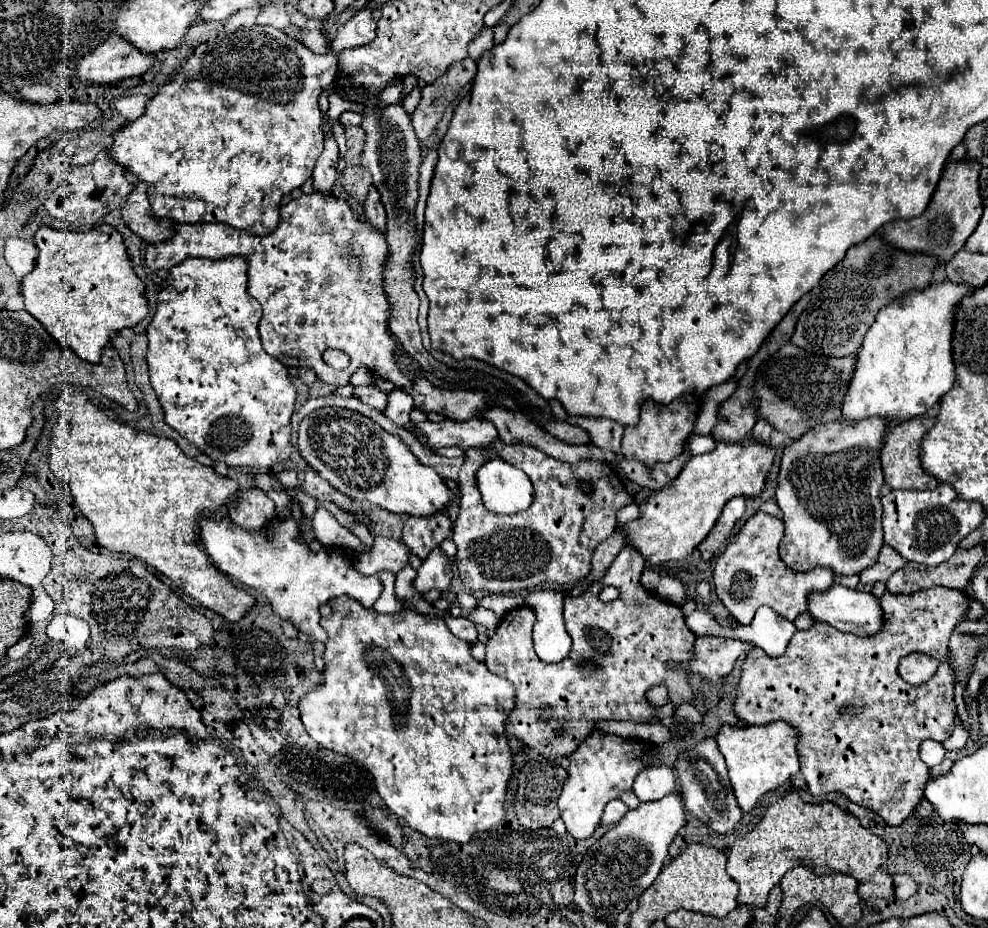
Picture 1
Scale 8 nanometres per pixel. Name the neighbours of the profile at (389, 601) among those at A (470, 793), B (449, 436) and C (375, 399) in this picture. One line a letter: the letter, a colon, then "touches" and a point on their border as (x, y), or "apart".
A: touches (387, 613)
B: apart
C: apart

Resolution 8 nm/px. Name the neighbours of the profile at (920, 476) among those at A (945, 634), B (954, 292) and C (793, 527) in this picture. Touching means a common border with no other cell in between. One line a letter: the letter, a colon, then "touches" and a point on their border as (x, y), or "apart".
A: apart
B: touches (906, 419)
C: touches (880, 453)

